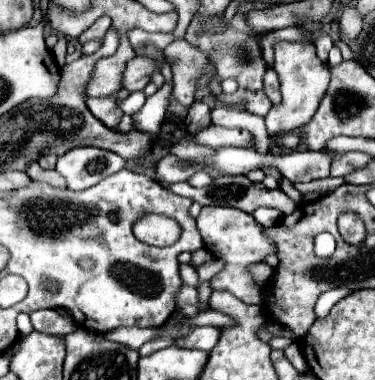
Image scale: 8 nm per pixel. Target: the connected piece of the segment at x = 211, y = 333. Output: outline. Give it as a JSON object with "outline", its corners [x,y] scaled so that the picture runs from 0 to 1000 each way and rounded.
{"outline":[[[523,858],[496,889],[475,895],[469,911],[480,916],[523,916],[523,921],[549,921],[560,926],[581,895],[587,895],[587,863],[576,858]]]}

